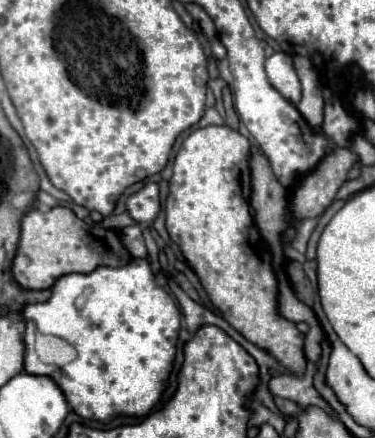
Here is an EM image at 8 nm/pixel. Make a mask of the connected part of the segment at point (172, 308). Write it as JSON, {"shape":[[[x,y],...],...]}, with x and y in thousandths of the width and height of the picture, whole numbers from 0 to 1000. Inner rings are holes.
{"shape":[[[352,591],[331,610],[261,610],[245,623],[181,623],[165,628],[139,651],[139,674],[123,692],[64,696],[59,705],[75,742],[64,760],[69,779],[69,820],[64,838],[85,856],[133,856],[176,902],[181,925],[224,957],[256,961],[293,961],[304,947],[389,947],[405,929],[427,916],[432,888],[443,884],[443,865],[459,842],[464,806],[469,806],[469,774],[480,756],[480,705],[469,701],[464,683],[416,646],[411,623],[389,591]],[[229,674],[224,696],[208,701],[203,683]],[[91,765],[155,765],[187,779],[208,815],[203,824],[149,838],[123,833],[101,820],[91,801]]]}

